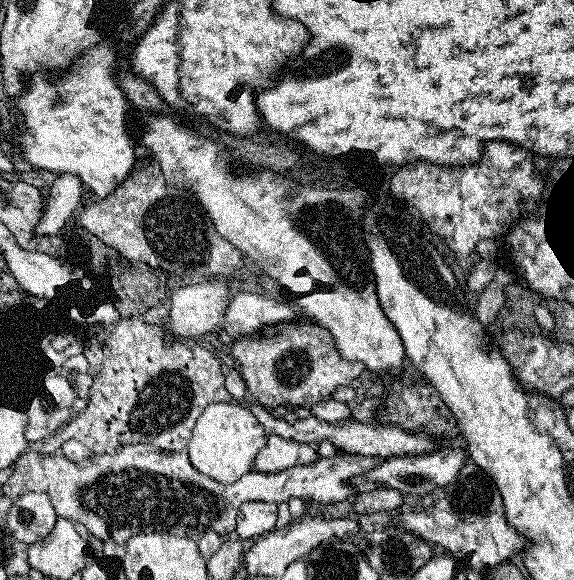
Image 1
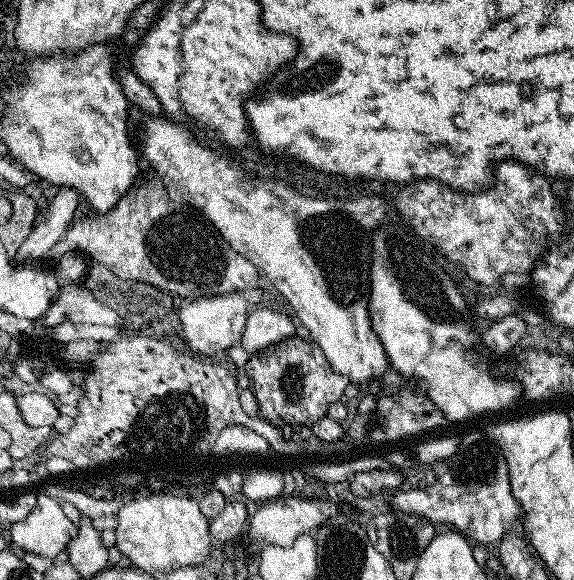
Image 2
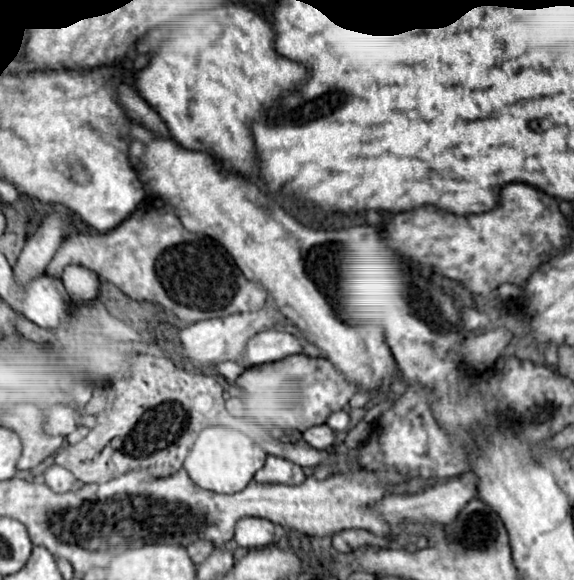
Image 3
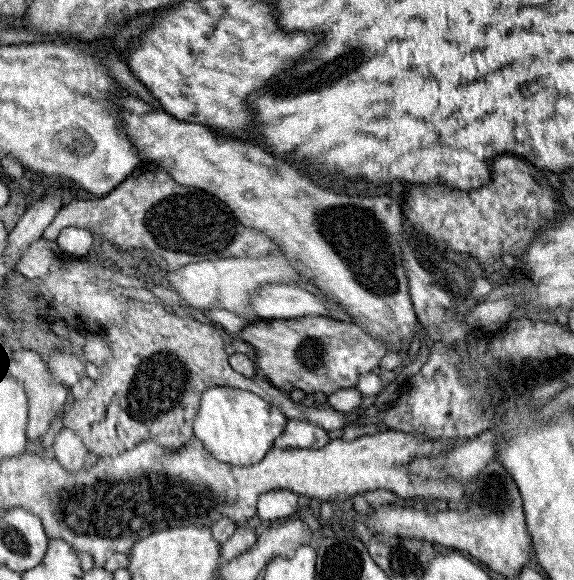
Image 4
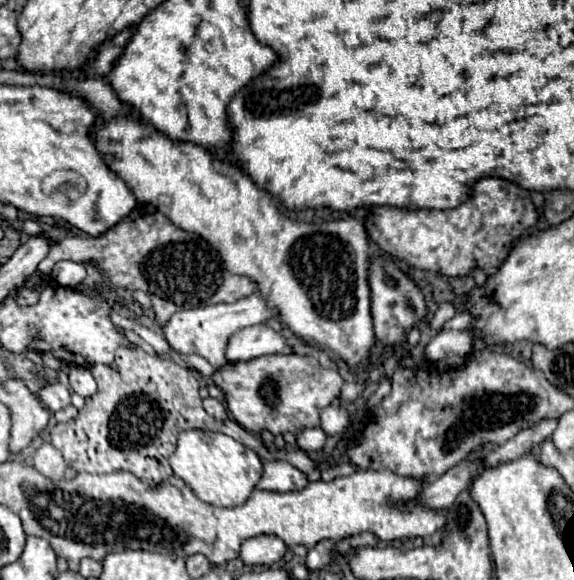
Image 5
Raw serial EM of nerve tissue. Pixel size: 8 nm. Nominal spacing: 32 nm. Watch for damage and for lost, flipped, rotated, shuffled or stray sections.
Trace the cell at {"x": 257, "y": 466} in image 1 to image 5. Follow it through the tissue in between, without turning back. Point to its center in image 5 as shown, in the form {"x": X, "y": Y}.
{"x": 279, "y": 476}

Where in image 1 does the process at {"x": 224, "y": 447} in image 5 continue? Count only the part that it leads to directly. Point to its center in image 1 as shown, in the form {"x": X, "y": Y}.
{"x": 226, "y": 440}

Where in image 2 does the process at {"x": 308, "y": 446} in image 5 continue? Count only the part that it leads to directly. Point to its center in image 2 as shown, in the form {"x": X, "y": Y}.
{"x": 328, "y": 431}

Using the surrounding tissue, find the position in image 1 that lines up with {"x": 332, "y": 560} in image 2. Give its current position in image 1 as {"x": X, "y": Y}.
{"x": 323, "y": 578}

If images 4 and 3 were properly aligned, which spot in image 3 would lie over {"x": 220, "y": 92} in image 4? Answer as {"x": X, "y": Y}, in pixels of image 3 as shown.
{"x": 223, "y": 112}

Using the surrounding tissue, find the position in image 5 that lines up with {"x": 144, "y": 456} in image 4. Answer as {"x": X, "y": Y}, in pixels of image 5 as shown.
{"x": 122, "y": 481}

